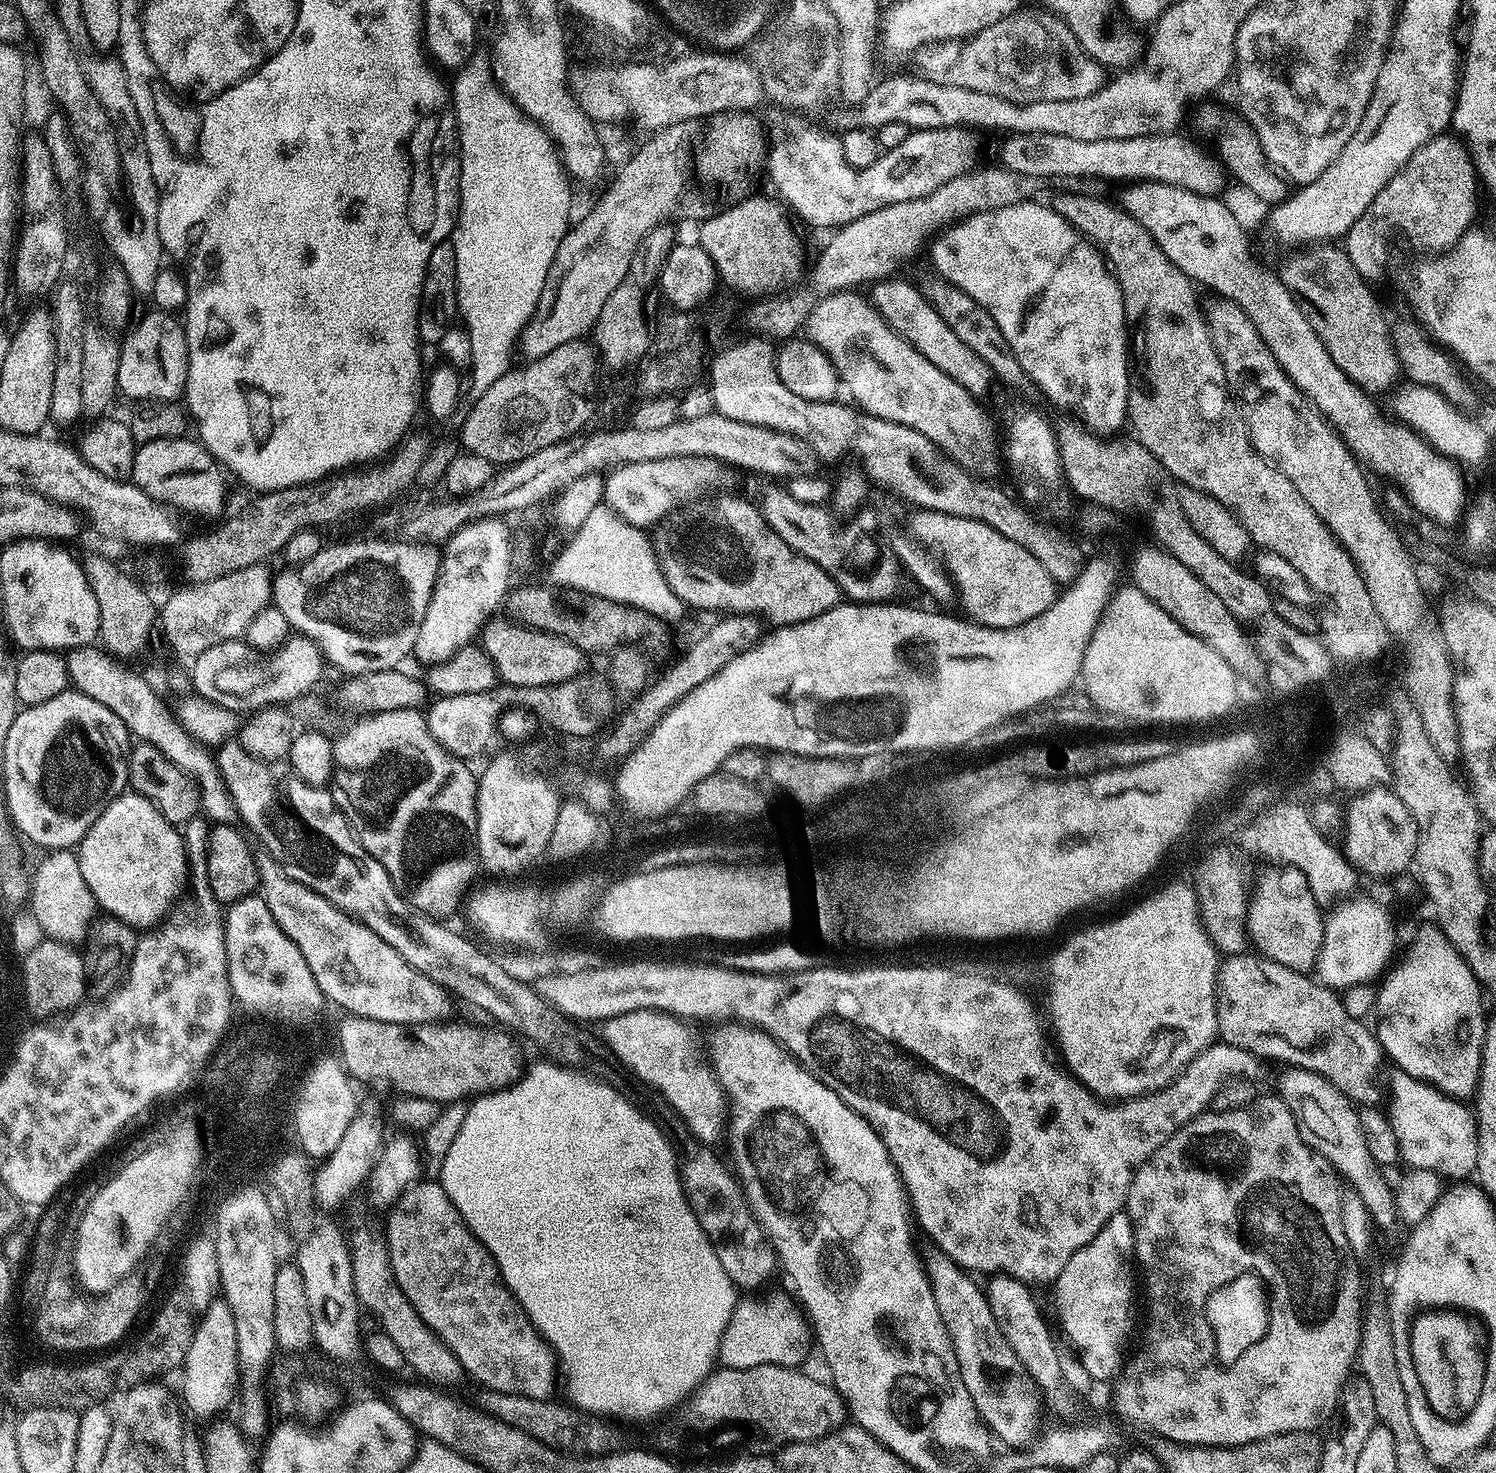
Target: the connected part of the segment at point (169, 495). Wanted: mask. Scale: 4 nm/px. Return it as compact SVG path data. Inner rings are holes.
M188 439L151 440L140 444L134 458L131 483L137 484L152 500L177 513L189 512L192 516L216 516L224 508L225 473L199 439Z

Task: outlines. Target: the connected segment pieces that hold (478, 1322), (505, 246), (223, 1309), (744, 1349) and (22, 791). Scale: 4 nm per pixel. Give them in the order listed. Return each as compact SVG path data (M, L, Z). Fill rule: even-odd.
M424 1178L408 1185L408 1189L387 1213L388 1225L382 1228L388 1245L390 1266L402 1294L420 1315L422 1322L462 1362L465 1373L485 1389L494 1392L513 1392L535 1400L547 1400L558 1388L558 1361L555 1352L541 1338L540 1332L528 1320L528 1315L516 1303L500 1276L496 1260L464 1225L454 1202L435 1179Z
M469 59L464 67L455 73L455 76L456 81L450 84L450 99L452 111L456 113L456 138L460 158L460 207L450 239L454 246L454 254L456 255L456 302L458 305L458 316L461 321L464 319L462 328L469 336L470 350L472 352L470 367L472 366L473 393L479 394L488 390L488 387L510 368L508 355L514 352L520 338L520 331L526 327L528 320L534 314L536 303L542 294L542 286L546 282L546 274L550 270L550 262L554 262L554 250L558 250L558 242L564 237L564 233L570 227L570 219L568 220L568 184L564 181L566 176L562 171L562 164L558 159L558 150L554 145L552 137L544 131L543 127L535 119L525 115L518 107L517 101L513 100L497 84L496 75L493 74L492 65L487 59Z
M222 1298L213 1299L212 1303L203 1309L201 1316L204 1317L201 1320L199 1317L182 1353L184 1377L180 1380L178 1396L189 1417L200 1416L203 1412L212 1412L215 1408L222 1407L232 1394L230 1388L238 1372L236 1339L228 1303Z
M772 1296L765 1304L760 1300L744 1299L737 1303L732 1309L732 1317L728 1319L724 1337L720 1340L718 1360L723 1367L749 1368L781 1364L784 1368L790 1368L803 1365L800 1363L808 1352L810 1325L805 1313L794 1303L793 1297L788 1296Z
M65 690L54 694L54 698L46 698L44 702L29 704L21 707L17 711L14 722L10 726L10 734L6 734L6 754L2 757L4 764L4 798L7 801L6 809L11 823L28 840L33 840L38 847L43 850L68 850L79 845L80 840L86 834L86 830L96 821L98 814L105 808L111 800L120 795L129 787L128 783L128 758L130 755L130 733L123 724L118 714L110 708L104 706L102 702L96 701L93 697L77 690Z

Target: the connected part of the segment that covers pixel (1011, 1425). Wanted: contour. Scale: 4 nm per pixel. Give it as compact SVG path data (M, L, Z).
M935 1246L923 1249L924 1273L928 1276L930 1290L934 1294L934 1306L942 1314L942 1322L948 1331L954 1354L958 1358L958 1370L981 1420L988 1425L997 1441L1009 1449L1026 1445L1042 1432L1040 1426L1040 1398L1032 1375L1024 1369L1018 1354L1006 1342L1006 1334L998 1330L985 1289L975 1284L973 1277L960 1265Z

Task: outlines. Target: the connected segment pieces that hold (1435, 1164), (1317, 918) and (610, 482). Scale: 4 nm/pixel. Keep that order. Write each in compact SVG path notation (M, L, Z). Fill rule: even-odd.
M1396 1074L1392 1080L1392 1102L1386 1106L1400 1146L1403 1163L1413 1168L1434 1170L1442 1178L1460 1182L1476 1171L1480 1129L1476 1113L1463 1099L1448 1096L1435 1085L1413 1076Z
M1285 867L1281 876L1264 880L1264 896L1253 895L1249 901L1246 932L1256 943L1263 959L1290 966L1295 972L1311 973L1322 950L1325 913L1314 898L1304 875L1296 868Z
M680 454L640 462L627 461L611 469L605 477L605 493L617 516L636 527L653 527L675 511L681 502L688 502L712 487L720 476L719 463L704 454Z

